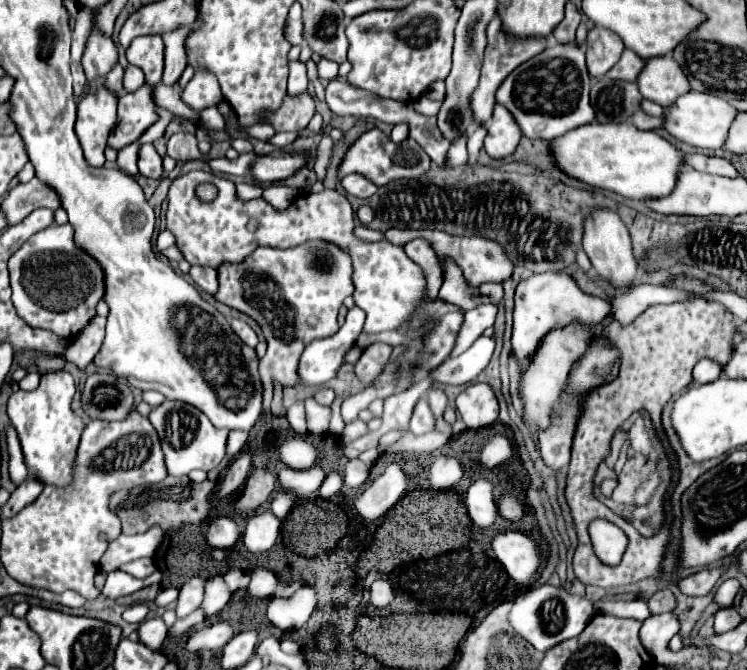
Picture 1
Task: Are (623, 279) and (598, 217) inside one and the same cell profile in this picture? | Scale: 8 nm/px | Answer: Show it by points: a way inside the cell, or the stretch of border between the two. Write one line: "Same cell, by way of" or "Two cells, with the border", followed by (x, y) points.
Same cell, by way of (607, 248)

